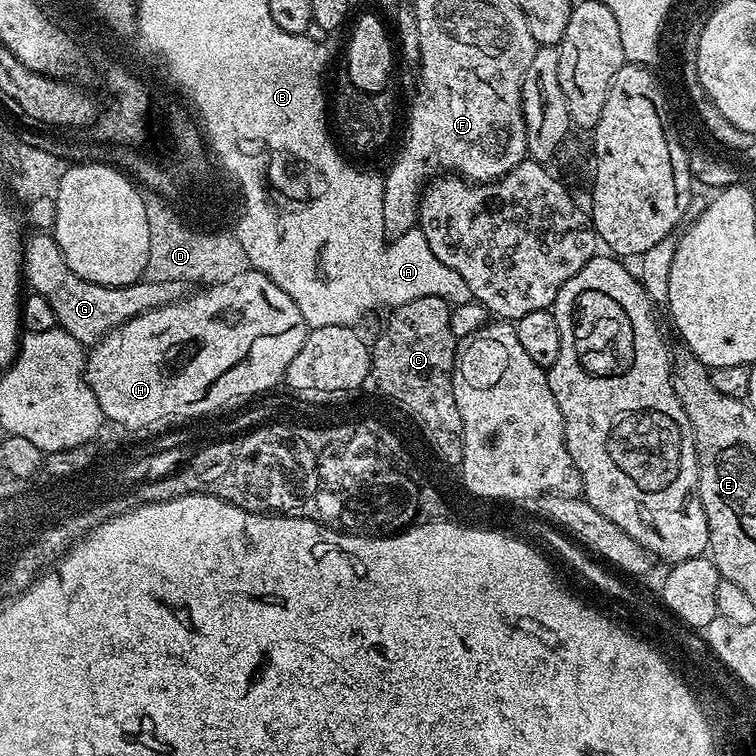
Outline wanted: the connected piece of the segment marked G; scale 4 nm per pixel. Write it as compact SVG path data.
M39 230L32 234L22 244L23 279L31 291L42 294L42 298L50 302L57 325L79 341L102 339L110 330L114 330L119 324L125 324L130 318L185 295L185 285L178 281L154 282L144 278L121 288L103 288L101 284L91 284L86 282L86 278L78 278L78 274L74 274L74 270L66 266L66 258L55 235Z

